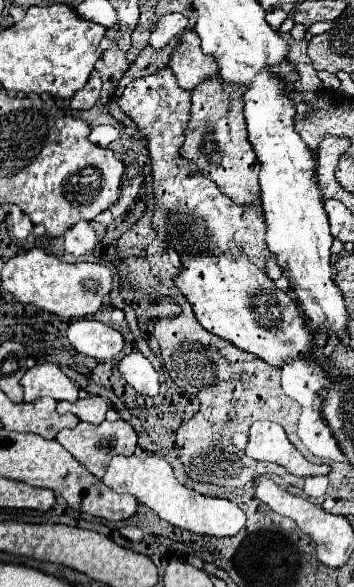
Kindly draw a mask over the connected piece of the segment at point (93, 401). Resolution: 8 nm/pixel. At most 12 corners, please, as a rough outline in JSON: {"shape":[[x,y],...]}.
{"shape":[[88,392],[76,402],[58,402],[58,412],[72,412],[80,420],[100,424],[110,402]]}

